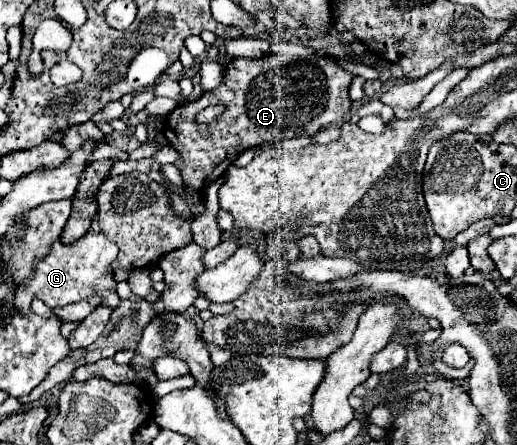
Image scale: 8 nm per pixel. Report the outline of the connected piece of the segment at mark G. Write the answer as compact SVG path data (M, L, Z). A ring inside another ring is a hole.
M88 232L80 240L72 244L64 244L60 238L50 246L50 252L36 260L34 264L34 276L20 284L16 290L16 310L24 316L32 314L30 306L32 300L38 298L42 300L48 308L60 308L68 306L80 300L90 300L90 298L100 298L102 308L116 308L120 304L120 296L116 294L116 278L114 278L114 268L112 262L118 256L118 246L108 240L102 232Z

